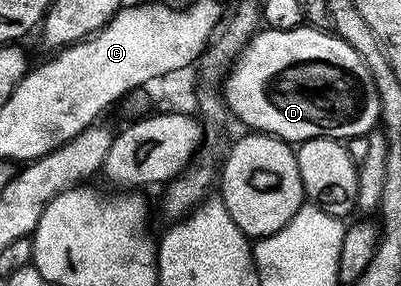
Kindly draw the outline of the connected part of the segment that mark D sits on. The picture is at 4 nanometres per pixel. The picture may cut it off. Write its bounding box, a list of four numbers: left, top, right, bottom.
[220,24,381,144]

